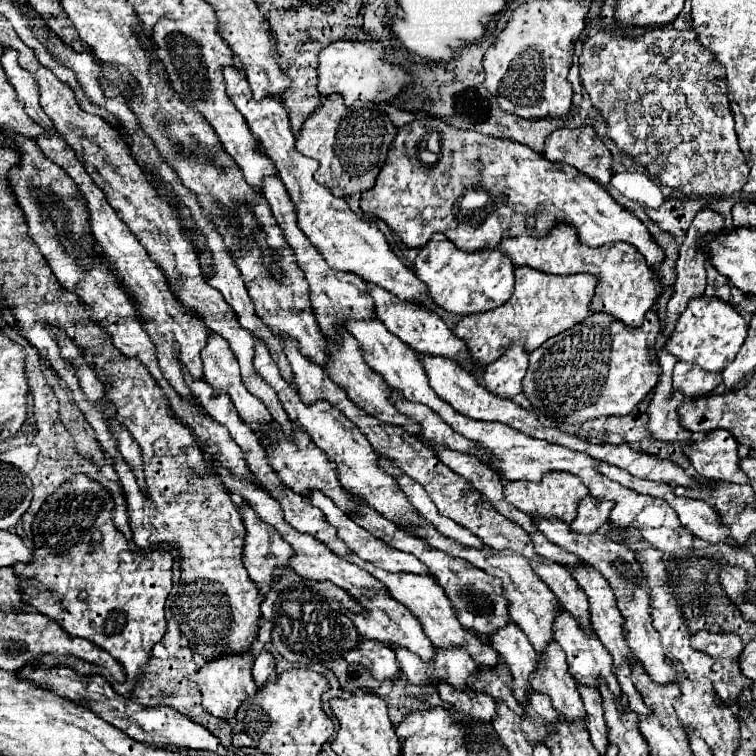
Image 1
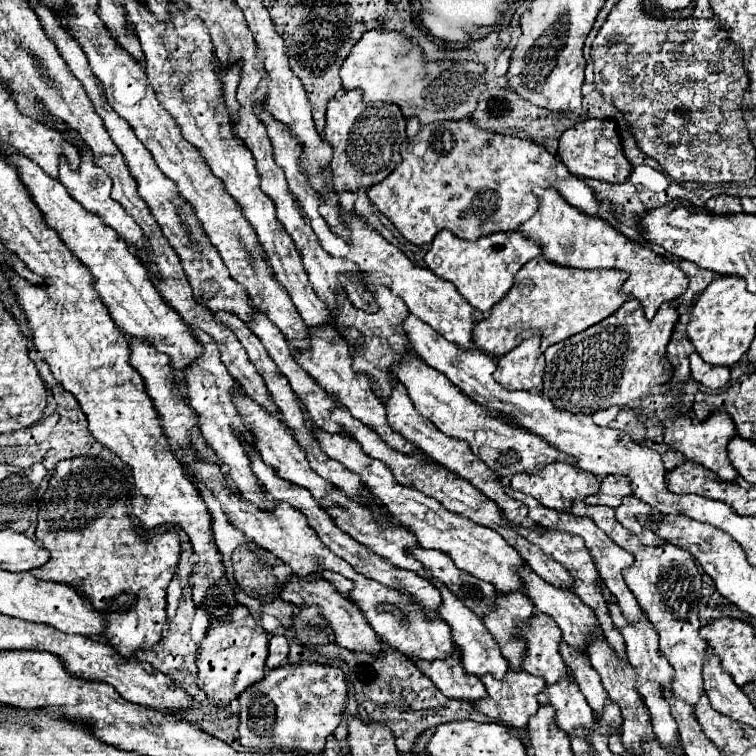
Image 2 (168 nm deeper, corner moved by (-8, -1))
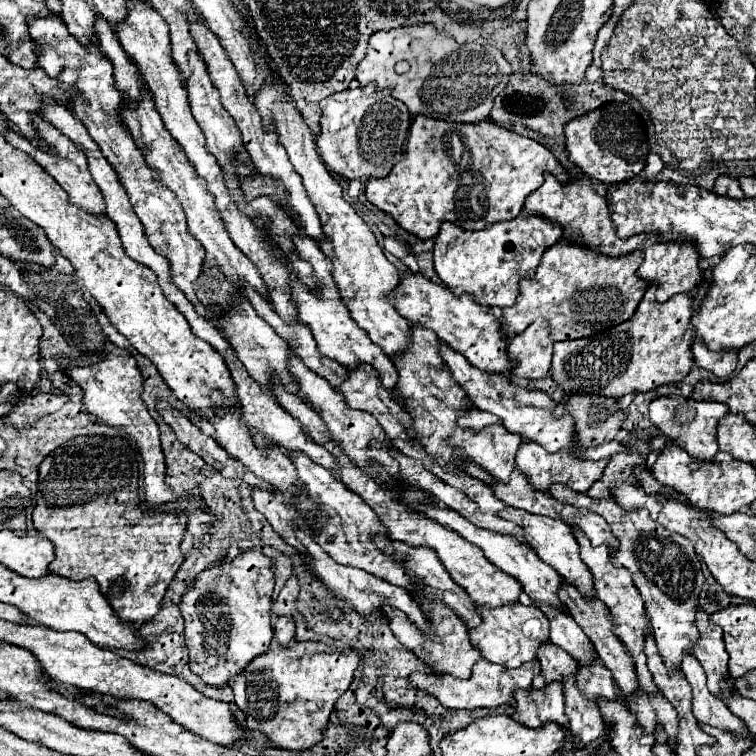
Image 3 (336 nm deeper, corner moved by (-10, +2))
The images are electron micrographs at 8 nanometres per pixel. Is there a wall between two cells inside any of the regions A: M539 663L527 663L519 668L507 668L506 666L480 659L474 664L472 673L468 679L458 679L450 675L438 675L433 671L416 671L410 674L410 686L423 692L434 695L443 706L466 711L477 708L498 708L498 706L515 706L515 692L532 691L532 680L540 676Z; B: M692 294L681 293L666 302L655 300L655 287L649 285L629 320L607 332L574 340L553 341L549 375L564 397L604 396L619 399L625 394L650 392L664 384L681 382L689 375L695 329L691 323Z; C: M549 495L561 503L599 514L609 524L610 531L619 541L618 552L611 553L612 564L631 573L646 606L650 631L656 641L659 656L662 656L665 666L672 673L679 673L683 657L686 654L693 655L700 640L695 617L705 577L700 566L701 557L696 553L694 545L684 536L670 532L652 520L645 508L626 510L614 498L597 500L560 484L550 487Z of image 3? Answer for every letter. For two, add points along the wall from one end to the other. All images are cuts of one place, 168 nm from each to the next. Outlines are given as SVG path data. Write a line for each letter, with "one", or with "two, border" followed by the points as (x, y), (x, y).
A: one
B: one
C: one

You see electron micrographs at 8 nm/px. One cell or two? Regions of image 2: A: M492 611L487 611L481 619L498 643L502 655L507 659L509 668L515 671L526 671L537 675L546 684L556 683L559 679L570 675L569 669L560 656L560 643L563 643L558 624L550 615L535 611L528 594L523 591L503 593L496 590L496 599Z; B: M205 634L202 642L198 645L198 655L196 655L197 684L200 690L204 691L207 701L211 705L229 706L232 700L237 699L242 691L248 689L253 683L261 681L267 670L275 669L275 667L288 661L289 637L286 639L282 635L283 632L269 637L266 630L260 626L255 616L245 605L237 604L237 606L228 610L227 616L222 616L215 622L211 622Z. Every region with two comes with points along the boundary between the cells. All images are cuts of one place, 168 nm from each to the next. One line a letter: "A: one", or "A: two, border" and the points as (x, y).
A: two, border (535, 611), (522, 621), (514, 632), (525, 643), (523, 658), (520, 661), (521, 669)
B: two, border (270, 637), (268, 640), (268, 654), (265, 658), (267, 669)

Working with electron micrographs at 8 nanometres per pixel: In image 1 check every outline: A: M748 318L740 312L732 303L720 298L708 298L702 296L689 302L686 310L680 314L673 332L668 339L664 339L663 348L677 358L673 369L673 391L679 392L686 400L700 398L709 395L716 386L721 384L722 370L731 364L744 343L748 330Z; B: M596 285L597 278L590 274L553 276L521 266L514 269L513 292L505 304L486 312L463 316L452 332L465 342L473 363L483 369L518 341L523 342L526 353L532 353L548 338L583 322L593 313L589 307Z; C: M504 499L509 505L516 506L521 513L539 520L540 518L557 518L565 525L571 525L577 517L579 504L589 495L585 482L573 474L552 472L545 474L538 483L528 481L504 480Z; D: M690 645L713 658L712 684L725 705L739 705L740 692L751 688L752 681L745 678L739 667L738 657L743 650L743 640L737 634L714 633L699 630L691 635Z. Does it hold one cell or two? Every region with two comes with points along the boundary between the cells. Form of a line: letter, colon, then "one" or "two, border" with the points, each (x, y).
A: two, border (677, 361), (698, 365), (707, 372), (720, 373)
B: one
C: one
D: one

